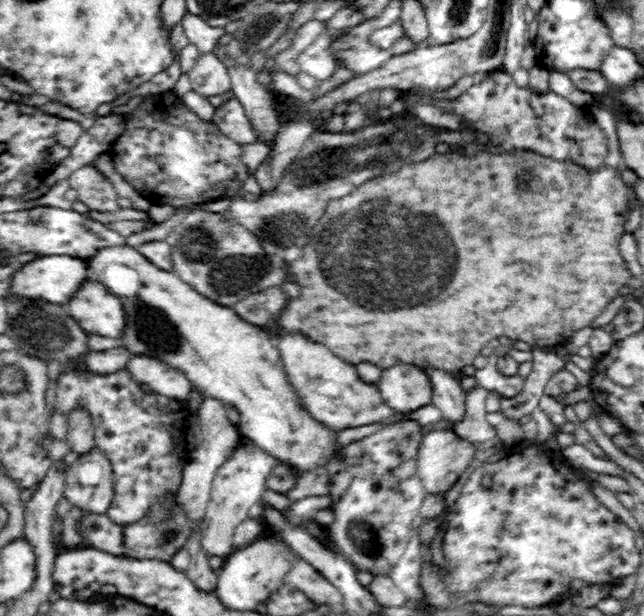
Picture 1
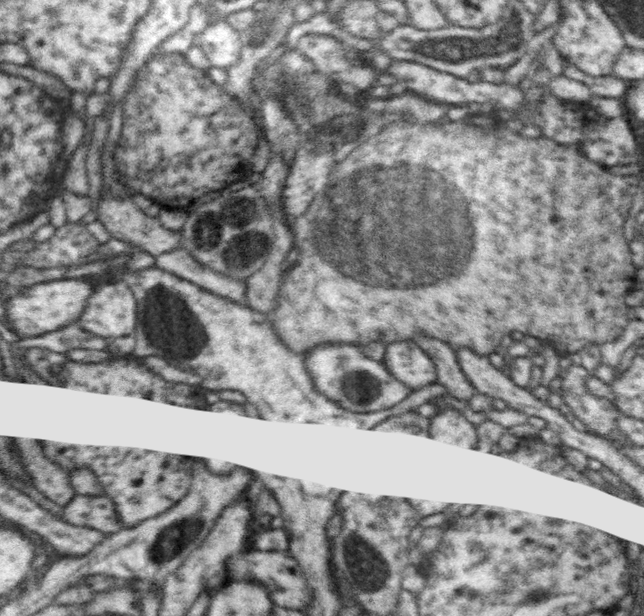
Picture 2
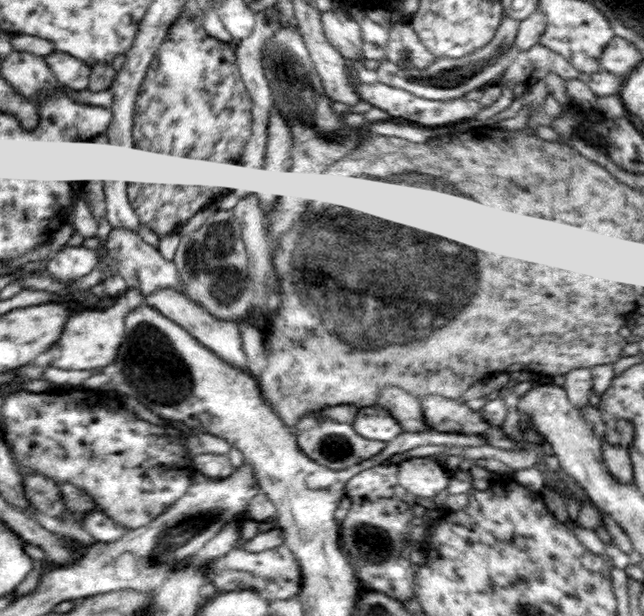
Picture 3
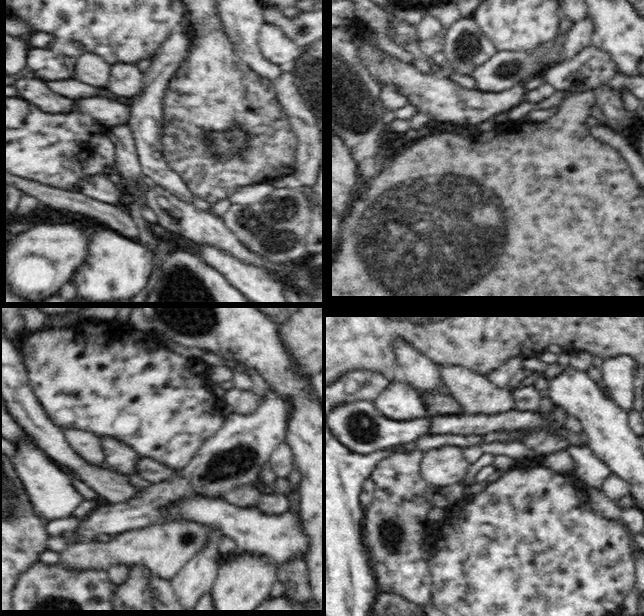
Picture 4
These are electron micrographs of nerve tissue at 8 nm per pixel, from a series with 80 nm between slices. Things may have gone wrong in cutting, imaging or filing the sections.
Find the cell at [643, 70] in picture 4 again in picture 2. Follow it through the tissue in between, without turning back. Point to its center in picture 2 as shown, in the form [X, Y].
[632, 64]

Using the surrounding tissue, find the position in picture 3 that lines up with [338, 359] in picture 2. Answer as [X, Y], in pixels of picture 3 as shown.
[317, 418]

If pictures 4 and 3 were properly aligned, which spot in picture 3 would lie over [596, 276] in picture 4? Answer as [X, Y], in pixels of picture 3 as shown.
[572, 319]

